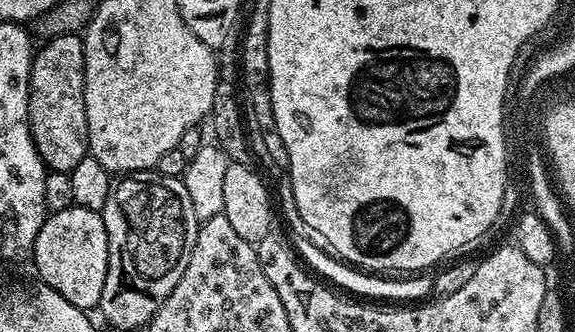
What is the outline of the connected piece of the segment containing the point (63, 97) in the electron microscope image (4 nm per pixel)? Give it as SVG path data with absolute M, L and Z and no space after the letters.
M63 34L47 39L44 47L35 51L32 71L28 77L28 127L40 159L49 171L68 174L89 153L88 125L84 107L84 40L80 34Z

